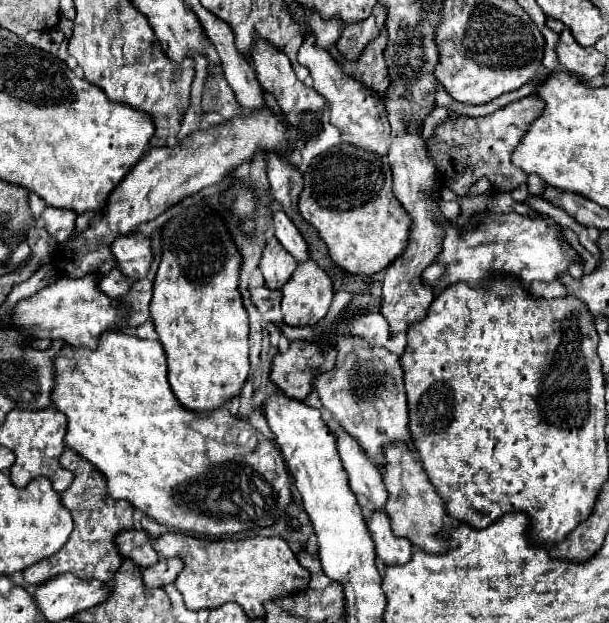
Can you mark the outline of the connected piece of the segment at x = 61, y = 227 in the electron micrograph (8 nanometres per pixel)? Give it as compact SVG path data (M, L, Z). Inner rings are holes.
M47 206L41 214L47 232L57 240L65 242L75 232L75 220L77 216L71 210L53 210L53 206Z

